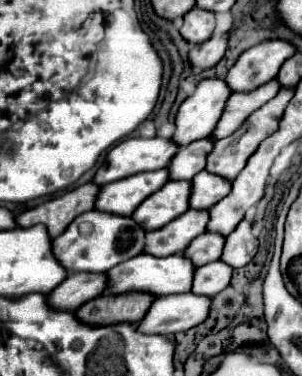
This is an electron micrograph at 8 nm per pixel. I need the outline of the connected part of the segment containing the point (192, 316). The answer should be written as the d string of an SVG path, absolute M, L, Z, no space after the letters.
M169 294L151 304L151 310L139 322L139 330L145 334L175 334L199 326L211 310L211 298L201 294Z

